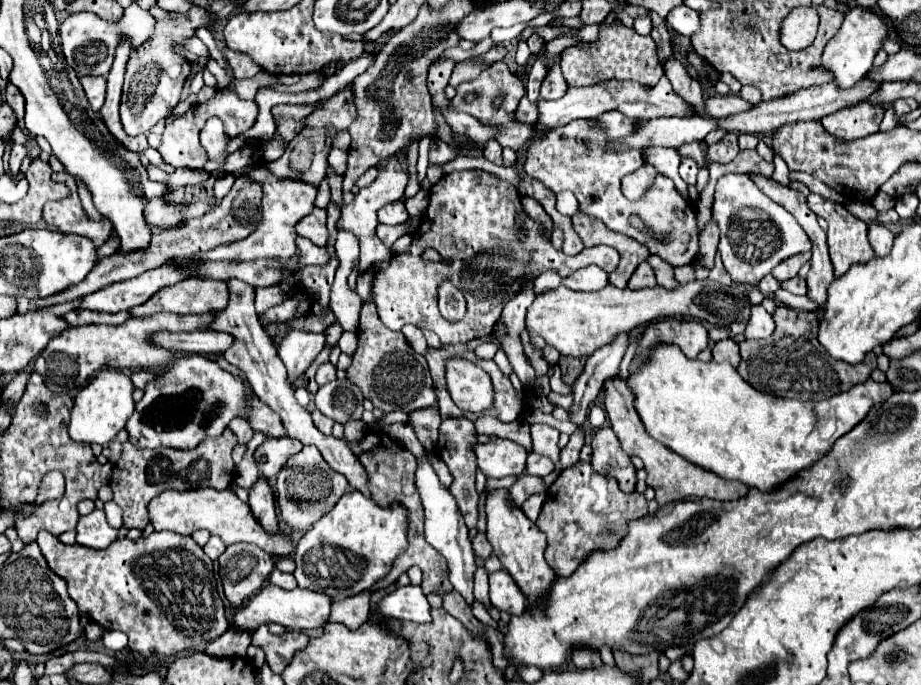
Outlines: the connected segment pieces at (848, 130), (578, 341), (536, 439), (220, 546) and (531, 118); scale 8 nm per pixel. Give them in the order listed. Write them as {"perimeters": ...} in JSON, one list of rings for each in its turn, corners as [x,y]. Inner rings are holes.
{"perimeters":[[[[862,102],[852,110],[840,110],[838,114],[822,118],[822,126],[840,140],[858,140],[878,132],[878,126],[884,116],[882,104]]],[[[694,280],[674,290],[662,286],[644,288],[644,290],[620,290],[606,286],[596,292],[574,292],[564,286],[536,296],[534,304],[526,316],[526,330],[540,334],[546,344],[556,346],[560,354],[570,356],[590,356],[594,350],[614,342],[620,334],[630,334],[634,328],[648,324],[656,318],[682,318],[682,320],[702,320],[712,326],[730,328],[734,322],[750,320],[750,300],[744,286],[732,284],[722,286],[712,280]]],[[[530,424],[530,438],[532,438],[532,450],[536,454],[542,454],[542,456],[548,456],[554,460],[556,464],[556,470],[554,472],[560,472],[560,464],[558,464],[558,458],[560,458],[560,448],[558,448],[558,430],[548,426],[548,424]]],[[[210,536],[210,540],[206,542],[204,546],[204,552],[212,558],[212,560],[218,560],[218,556],[226,550],[226,544],[218,538],[218,536]]],[[[524,98],[520,102],[520,106],[518,106],[518,120],[526,122],[526,124],[534,124],[538,120],[538,106],[536,106],[536,102],[528,102]]]]}

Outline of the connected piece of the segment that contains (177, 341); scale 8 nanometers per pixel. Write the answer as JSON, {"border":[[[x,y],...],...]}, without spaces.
{"border":[[[158,330],[150,338],[154,346],[166,348],[172,352],[192,352],[192,354],[208,354],[216,356],[230,348],[230,334],[226,332],[214,332],[214,330],[202,330],[202,332],[170,332],[170,330]]]}

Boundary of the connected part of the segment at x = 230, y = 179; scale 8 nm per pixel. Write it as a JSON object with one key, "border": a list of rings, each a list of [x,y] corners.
{"border":[[[240,169],[234,173],[227,174],[223,179],[217,180],[214,185],[214,194],[217,202],[220,202],[230,191],[235,179],[239,176],[248,177],[247,169]]]}

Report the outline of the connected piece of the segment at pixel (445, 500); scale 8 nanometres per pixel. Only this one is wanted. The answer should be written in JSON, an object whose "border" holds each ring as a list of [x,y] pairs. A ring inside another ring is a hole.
{"border":[[[424,452],[424,458],[418,462],[414,484],[416,484],[416,490],[418,490],[420,500],[422,500],[422,508],[424,508],[424,536],[426,536],[426,542],[442,554],[442,558],[448,564],[450,584],[454,586],[454,590],[458,594],[462,594],[466,604],[472,606],[474,604],[472,584],[474,584],[474,572],[476,572],[476,560],[474,560],[474,552],[472,552],[472,546],[470,546],[468,528],[462,520],[462,514],[456,506],[454,496],[450,494],[450,490],[446,486],[442,486],[442,482],[438,480],[438,474],[434,472],[434,468],[430,464],[430,452]]]}

